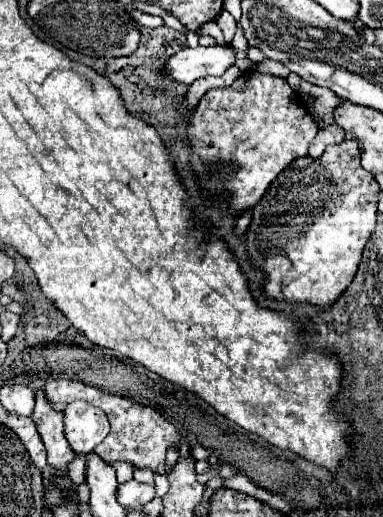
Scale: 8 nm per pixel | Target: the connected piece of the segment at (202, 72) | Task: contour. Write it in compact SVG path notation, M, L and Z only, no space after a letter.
M182 48L166 60L160 72L170 76L178 84L192 84L194 80L206 76L222 76L224 70L234 64L234 60L236 58L232 48Z

